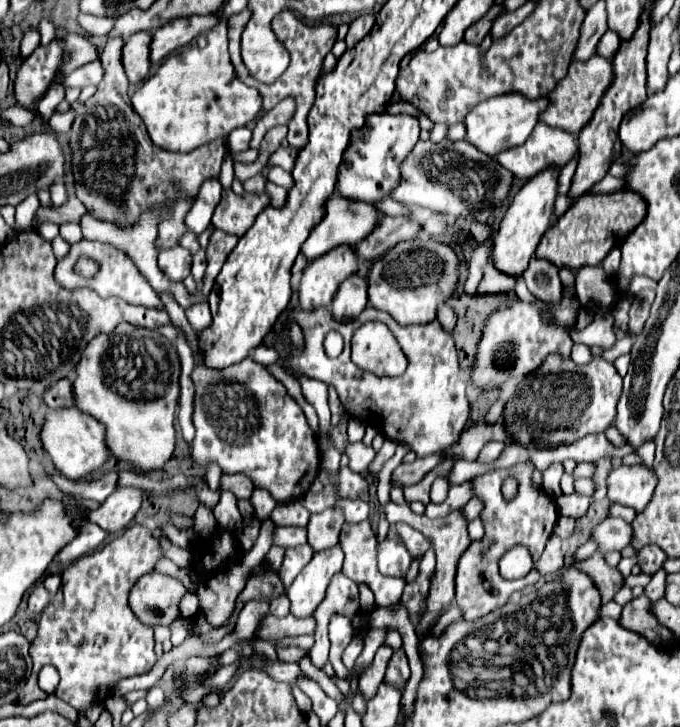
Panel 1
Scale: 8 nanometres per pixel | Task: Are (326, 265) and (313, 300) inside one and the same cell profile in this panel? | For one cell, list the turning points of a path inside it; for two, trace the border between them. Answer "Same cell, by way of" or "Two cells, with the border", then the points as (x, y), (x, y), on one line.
Same cell, by way of (319, 284)

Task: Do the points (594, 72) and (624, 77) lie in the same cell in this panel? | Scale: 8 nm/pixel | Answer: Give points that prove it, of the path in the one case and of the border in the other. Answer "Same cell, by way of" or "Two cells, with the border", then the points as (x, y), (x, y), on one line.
Two cells, with the border (577, 136), (594, 116), (600, 101), (615, 79), (612, 59)

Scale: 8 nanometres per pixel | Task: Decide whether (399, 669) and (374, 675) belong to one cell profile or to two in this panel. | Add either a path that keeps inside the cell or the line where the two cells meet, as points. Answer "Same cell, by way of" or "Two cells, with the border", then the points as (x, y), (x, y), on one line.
Two cells, with the border (384, 681), (388, 661), (393, 657), (394, 653)

